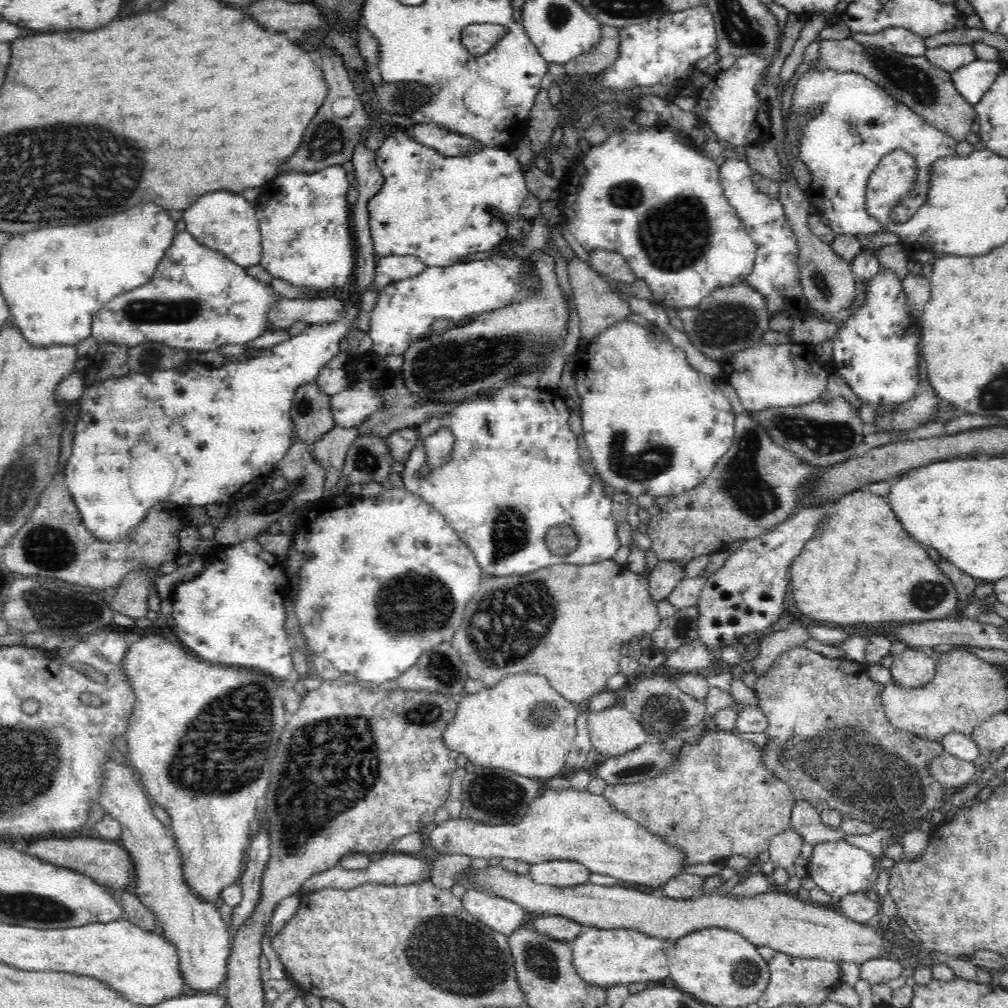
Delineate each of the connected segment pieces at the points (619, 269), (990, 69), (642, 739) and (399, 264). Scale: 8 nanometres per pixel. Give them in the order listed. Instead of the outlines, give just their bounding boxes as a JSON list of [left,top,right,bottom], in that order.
[[590,248,637,286],[950,59,1001,106],[587,705,651,759],[371,256,427,292]]

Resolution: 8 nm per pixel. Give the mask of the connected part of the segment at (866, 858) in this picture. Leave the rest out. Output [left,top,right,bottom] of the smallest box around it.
[807,840,878,901]

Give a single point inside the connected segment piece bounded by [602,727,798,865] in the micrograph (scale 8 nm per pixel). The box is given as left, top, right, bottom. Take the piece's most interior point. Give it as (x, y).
(718, 799)

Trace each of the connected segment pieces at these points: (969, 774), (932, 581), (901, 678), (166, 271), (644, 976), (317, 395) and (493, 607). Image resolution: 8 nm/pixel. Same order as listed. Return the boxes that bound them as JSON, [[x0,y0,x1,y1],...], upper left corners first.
[[927,753,976,793],[789,488,960,625],[890,648,936,688],[91,232,283,352],[570,927,671,989],[290,381,335,445],[450,558,661,707]]

